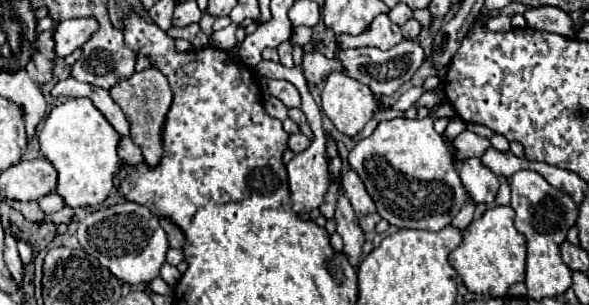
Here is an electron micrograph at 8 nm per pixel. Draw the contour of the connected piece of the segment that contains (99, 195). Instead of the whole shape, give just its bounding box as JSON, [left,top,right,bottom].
[39,98,121,208]

